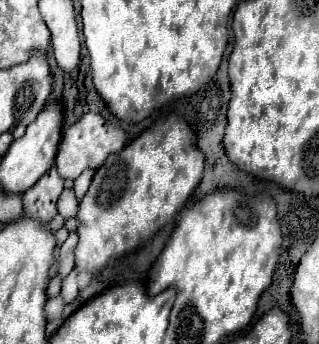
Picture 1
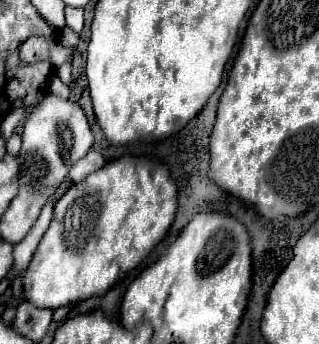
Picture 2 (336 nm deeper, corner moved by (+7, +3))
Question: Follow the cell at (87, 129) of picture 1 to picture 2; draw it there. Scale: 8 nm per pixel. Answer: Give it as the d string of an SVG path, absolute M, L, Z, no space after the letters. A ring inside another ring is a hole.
M89 151L83 159L79 159L79 161L69 169L69 179L71 179L73 183L77 183L77 181L85 179L89 173L101 169L103 165L105 165L103 155L97 153L97 151Z

